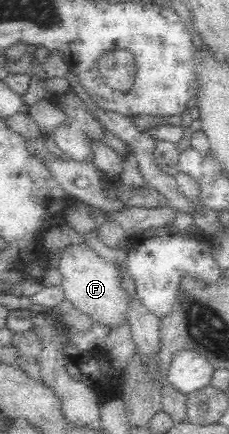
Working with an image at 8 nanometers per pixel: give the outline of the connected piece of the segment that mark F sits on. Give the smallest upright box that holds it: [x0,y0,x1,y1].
[57,244,126,327]

